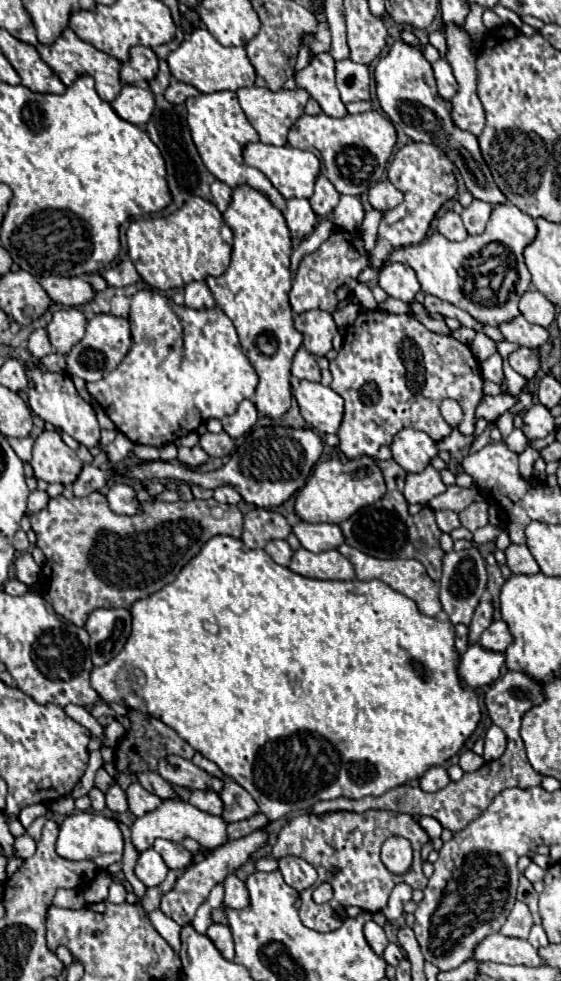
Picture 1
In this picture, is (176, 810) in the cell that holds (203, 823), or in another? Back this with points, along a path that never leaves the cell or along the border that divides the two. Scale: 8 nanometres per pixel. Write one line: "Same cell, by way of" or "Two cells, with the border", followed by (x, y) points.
Same cell, by way of (189, 816)

